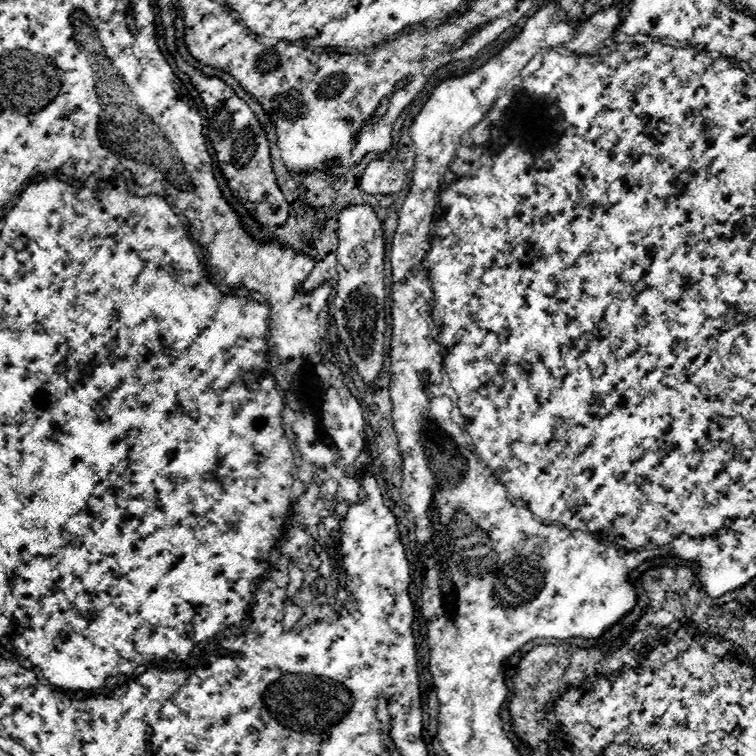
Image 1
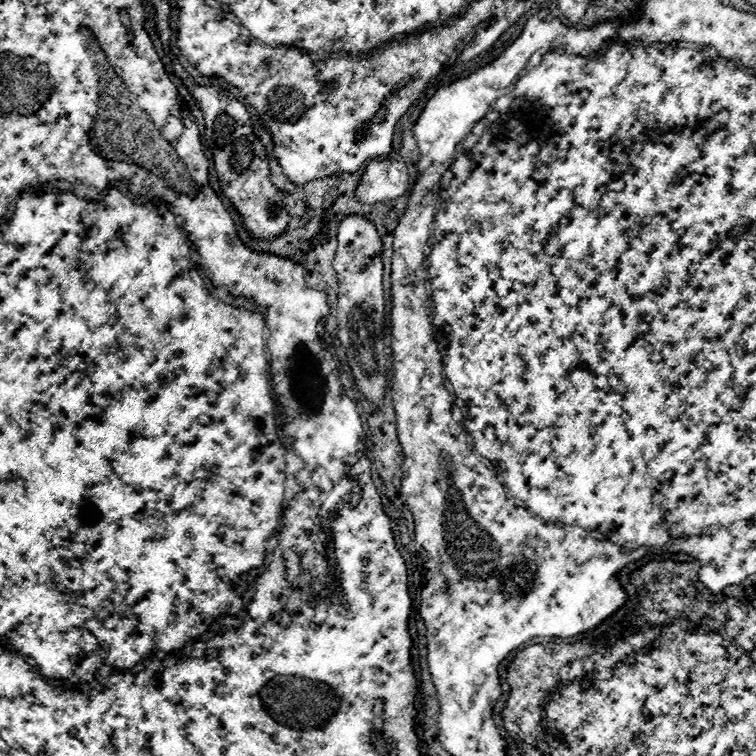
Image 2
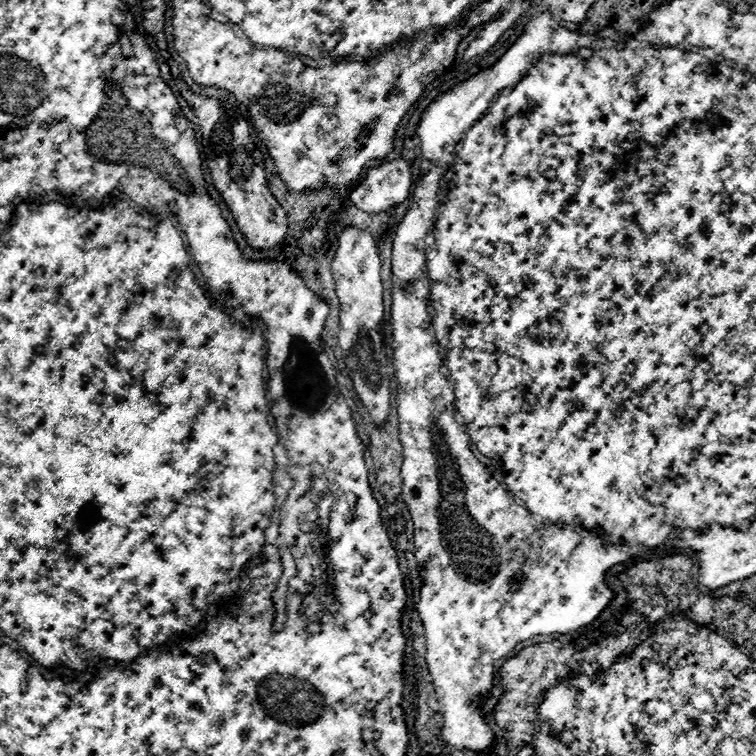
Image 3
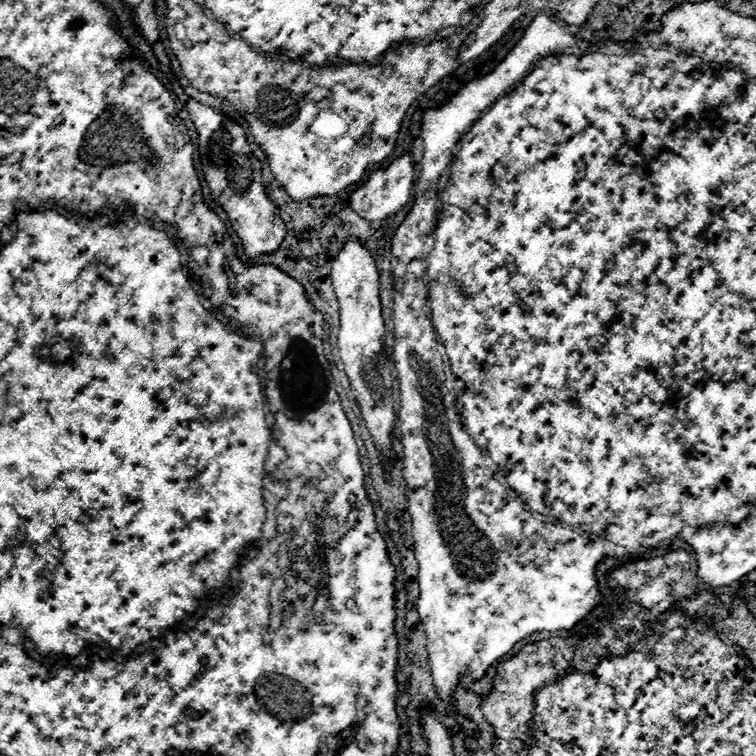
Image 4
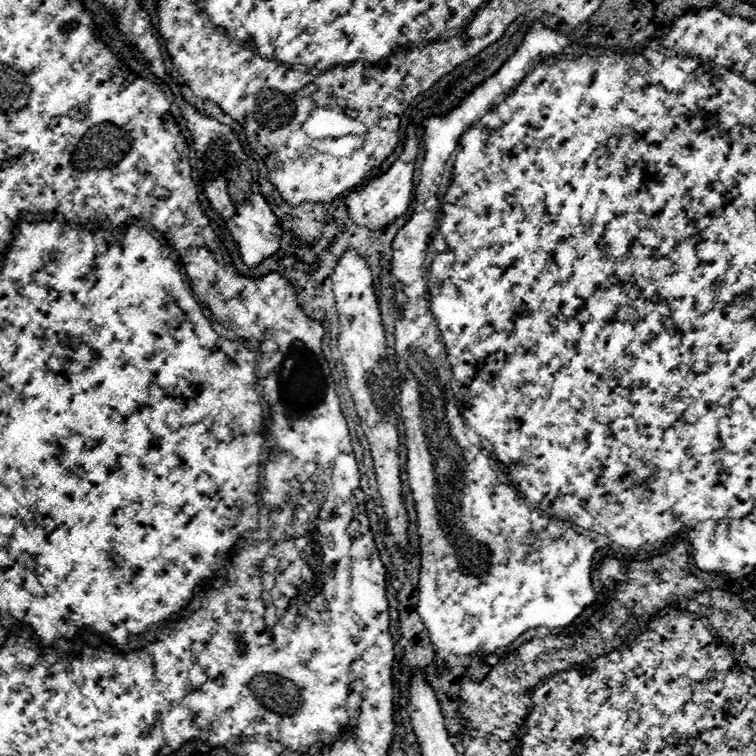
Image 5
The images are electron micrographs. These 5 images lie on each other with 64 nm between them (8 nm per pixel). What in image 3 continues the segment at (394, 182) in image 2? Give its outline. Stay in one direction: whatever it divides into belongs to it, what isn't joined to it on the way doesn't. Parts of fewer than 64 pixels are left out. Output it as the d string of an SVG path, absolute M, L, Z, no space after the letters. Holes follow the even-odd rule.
M398 158L368 168L360 186L350 194L354 206L368 214L386 212L410 196L412 176L408 164Z

